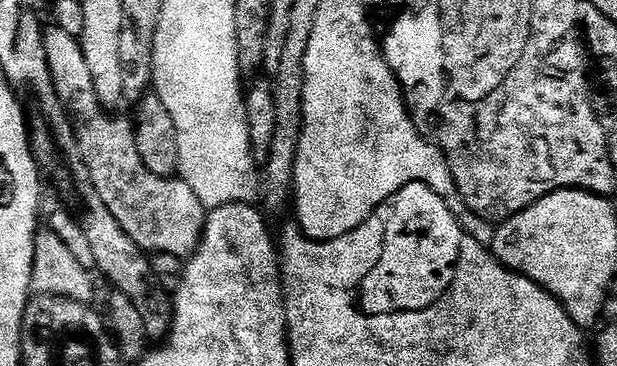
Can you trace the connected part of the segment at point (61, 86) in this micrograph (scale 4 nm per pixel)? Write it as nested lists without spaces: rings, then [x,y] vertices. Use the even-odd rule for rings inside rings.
[[[52,26],[44,33],[46,46],[46,62],[50,68],[50,78],[54,82],[54,90],[58,98],[67,108],[72,121],[72,131],[76,133],[75,151],[80,152],[79,163],[88,171],[90,183],[94,190],[98,190],[98,198],[110,210],[114,222],[122,226],[122,230],[139,248],[148,254],[170,254],[181,258],[191,257],[200,245],[200,237],[204,234],[206,209],[202,202],[198,202],[198,194],[186,186],[186,182],[179,178],[165,178],[150,174],[138,154],[136,129],[133,121],[111,120],[104,105],[98,102],[94,94],[94,77],[90,74],[90,66],[86,66],[86,54],[80,49],[77,37],[66,34],[66,30]]]

